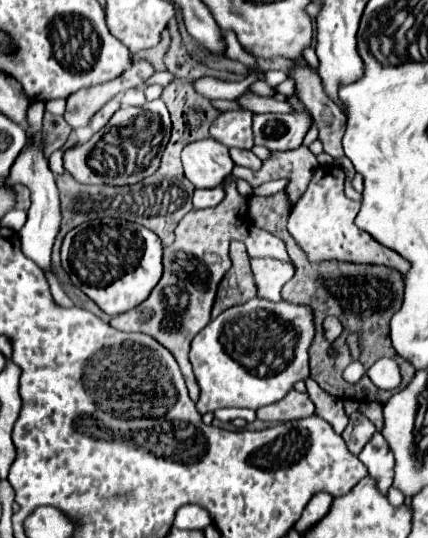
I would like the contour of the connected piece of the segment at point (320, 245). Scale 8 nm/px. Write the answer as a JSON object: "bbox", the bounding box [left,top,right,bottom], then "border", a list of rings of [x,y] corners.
{"bbox":[288,165,410,275],"border":[[[326,165],[318,167],[314,171],[314,177],[298,201],[298,207],[294,207],[290,219],[288,219],[288,231],[298,243],[298,247],[308,255],[312,263],[322,261],[344,261],[344,263],[368,263],[368,265],[386,265],[396,269],[398,273],[406,275],[410,269],[406,259],[402,259],[398,253],[390,251],[388,247],[382,247],[380,243],[374,243],[366,231],[358,229],[354,225],[354,217],[360,209],[360,203],[348,199],[344,195],[344,171],[338,165]]]}

